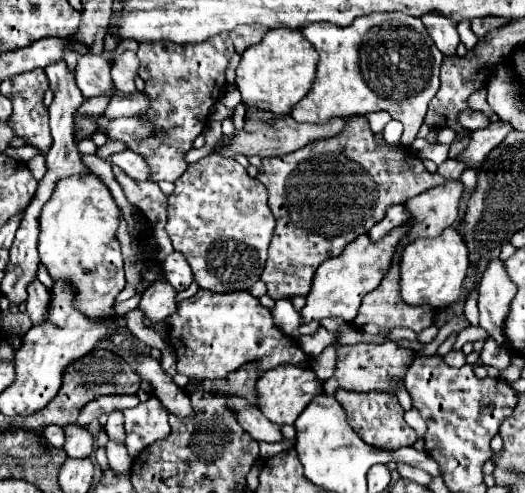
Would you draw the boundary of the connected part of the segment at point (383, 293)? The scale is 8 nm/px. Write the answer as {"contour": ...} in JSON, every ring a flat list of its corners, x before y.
{"contour":[[393,263,393,267,383,277,381,285,363,297,363,303,359,307,359,313,353,321,353,325,357,329,373,331,373,333,379,333,379,329,395,329,395,327,407,327,407,329,413,329,415,333,419,333,425,327,433,325,433,317,435,317,433,307,411,307,401,301,401,297,399,297,399,263]]}

